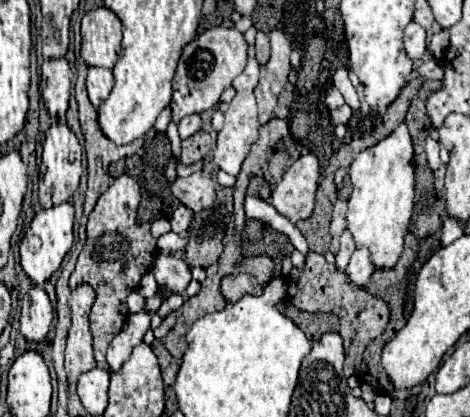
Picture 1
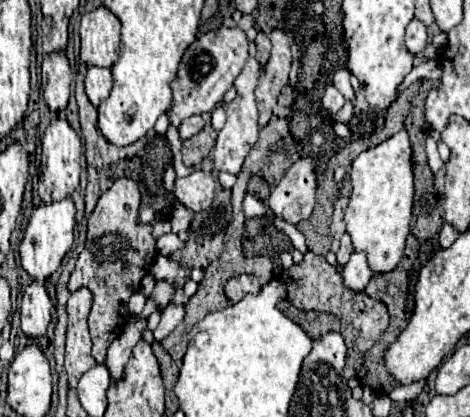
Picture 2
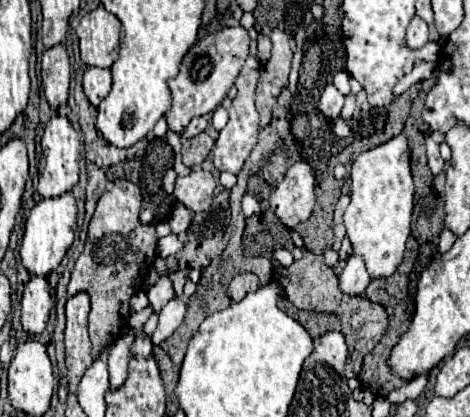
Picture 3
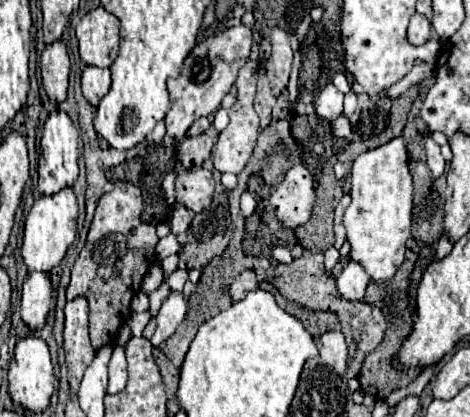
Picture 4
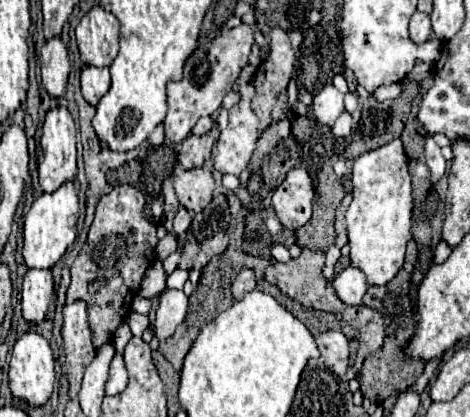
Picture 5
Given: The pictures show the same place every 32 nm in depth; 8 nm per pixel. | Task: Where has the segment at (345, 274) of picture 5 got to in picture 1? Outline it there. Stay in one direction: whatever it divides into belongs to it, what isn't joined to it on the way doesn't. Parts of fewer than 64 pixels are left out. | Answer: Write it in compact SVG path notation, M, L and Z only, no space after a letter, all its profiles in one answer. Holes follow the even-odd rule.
M356 248L356 250L352 252L350 264L348 264L348 268L346 268L346 274L350 276L352 284L364 286L364 284L370 280L370 276L372 276L374 270L376 270L376 268L374 268L374 264L372 264L372 258L370 258L368 248Z

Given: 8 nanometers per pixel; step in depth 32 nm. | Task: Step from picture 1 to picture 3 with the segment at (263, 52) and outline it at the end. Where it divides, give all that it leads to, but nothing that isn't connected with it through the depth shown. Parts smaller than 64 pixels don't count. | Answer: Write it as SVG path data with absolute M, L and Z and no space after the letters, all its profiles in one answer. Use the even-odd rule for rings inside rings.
M260 34L260 36L258 36L258 54L256 54L256 58L258 58L262 64L268 60L268 56L270 56L270 48L272 48L270 38L264 36L264 34Z

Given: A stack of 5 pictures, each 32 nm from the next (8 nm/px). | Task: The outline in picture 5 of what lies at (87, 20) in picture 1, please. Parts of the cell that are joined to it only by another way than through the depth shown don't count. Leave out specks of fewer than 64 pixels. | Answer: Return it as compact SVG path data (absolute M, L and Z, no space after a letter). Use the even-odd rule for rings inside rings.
M94 6L76 26L80 60L90 66L110 66L118 54L120 22L102 6Z

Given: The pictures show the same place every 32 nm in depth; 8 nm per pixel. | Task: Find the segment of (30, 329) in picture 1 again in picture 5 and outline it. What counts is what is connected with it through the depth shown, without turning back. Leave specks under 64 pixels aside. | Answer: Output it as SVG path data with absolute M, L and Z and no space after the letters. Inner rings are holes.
M28 270L22 290L22 316L30 324L44 322L54 296L54 280L50 270Z

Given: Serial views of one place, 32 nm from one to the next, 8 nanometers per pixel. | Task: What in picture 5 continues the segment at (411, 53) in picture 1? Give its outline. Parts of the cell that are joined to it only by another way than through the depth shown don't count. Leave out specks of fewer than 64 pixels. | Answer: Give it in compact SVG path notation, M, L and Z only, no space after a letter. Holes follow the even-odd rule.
M416 12L412 18L410 18L410 40L420 44L420 42L426 42L432 34L432 26L430 26L430 16L422 14L422 12Z

